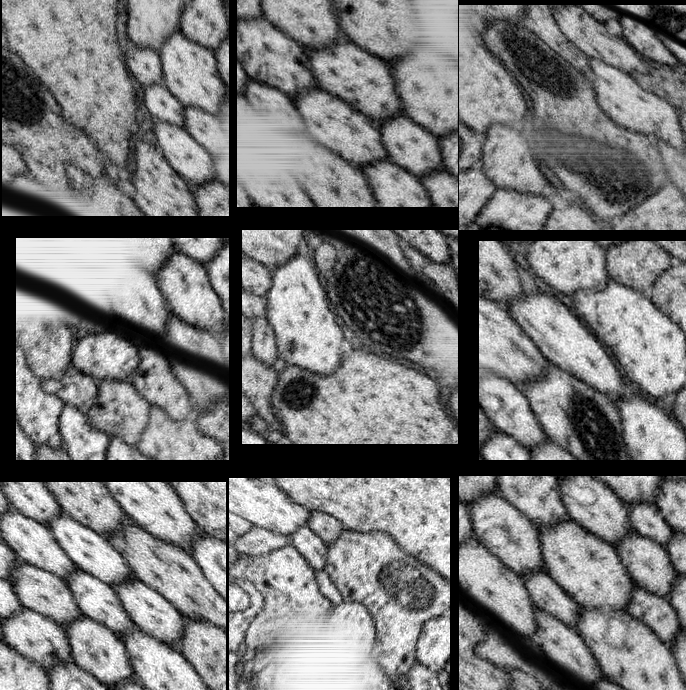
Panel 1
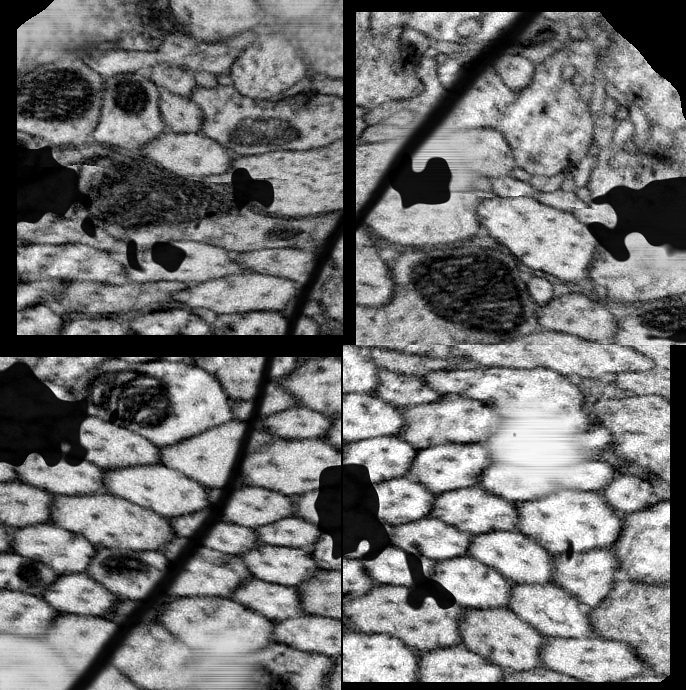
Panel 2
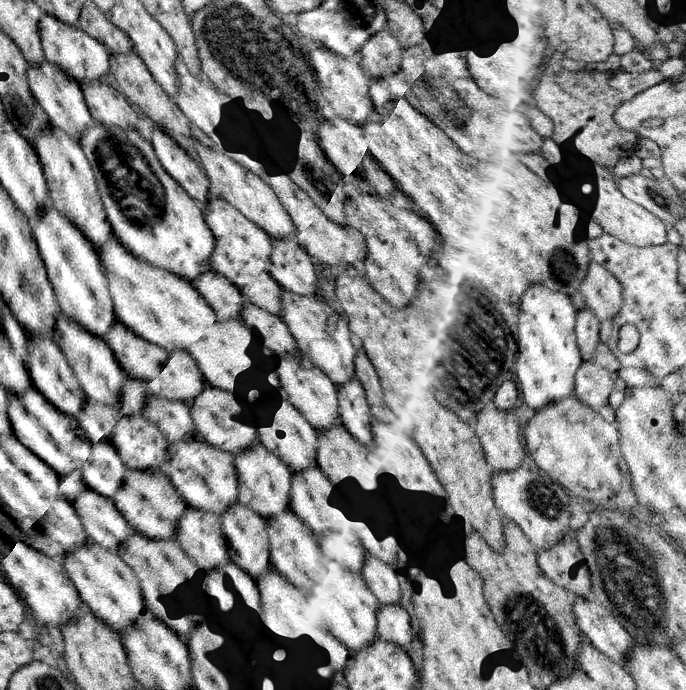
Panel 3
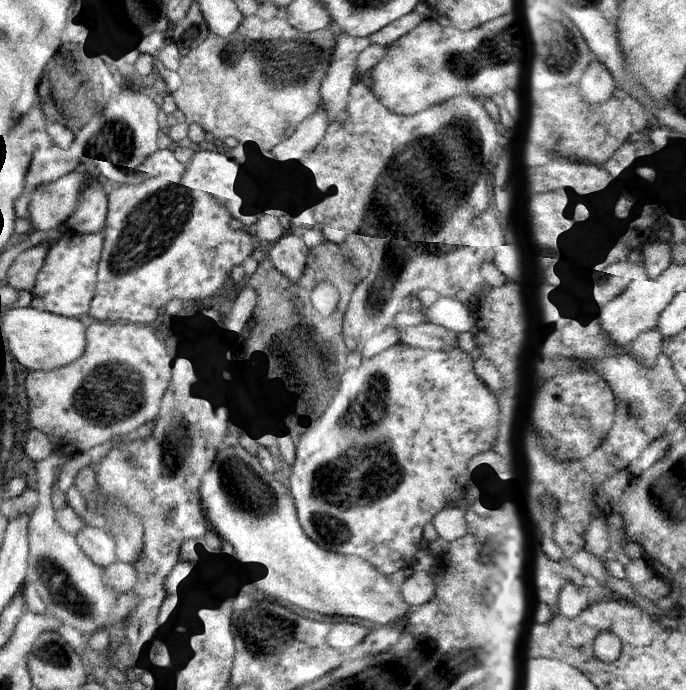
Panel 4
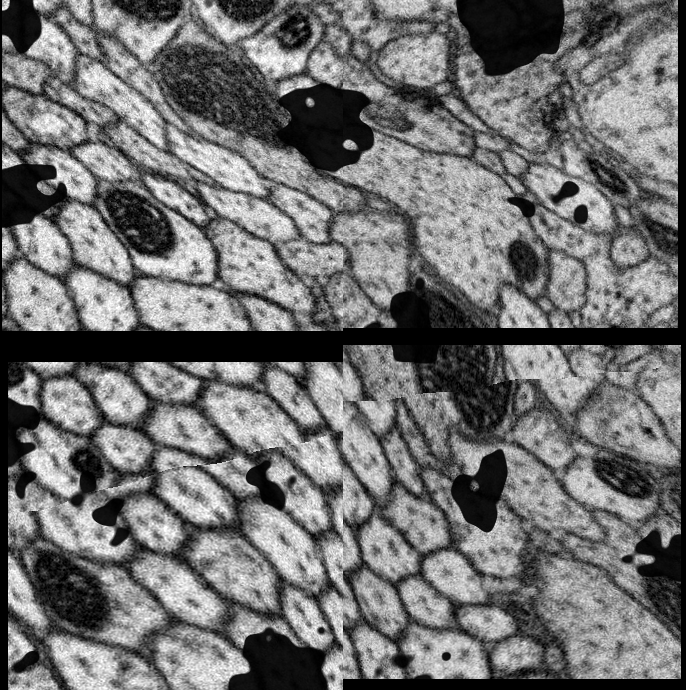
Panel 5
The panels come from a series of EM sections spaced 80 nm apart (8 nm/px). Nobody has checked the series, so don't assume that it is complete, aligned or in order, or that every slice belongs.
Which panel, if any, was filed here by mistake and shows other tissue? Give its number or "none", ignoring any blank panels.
4

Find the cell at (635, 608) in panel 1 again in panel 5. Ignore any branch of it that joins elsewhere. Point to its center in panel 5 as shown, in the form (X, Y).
(167, 386)

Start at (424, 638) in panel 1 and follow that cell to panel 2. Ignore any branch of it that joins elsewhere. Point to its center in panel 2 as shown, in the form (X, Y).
(182, 116)

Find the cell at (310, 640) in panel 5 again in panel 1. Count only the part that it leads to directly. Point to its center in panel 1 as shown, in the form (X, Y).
(152, 611)

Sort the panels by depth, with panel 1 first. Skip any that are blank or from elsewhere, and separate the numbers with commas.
1, 3, 2, 5

